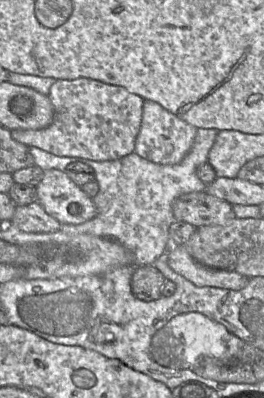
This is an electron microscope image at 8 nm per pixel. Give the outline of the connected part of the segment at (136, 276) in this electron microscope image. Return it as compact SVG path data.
M138 266L131 278L131 290L142 301L153 301L162 297L162 287L167 278L154 266Z

